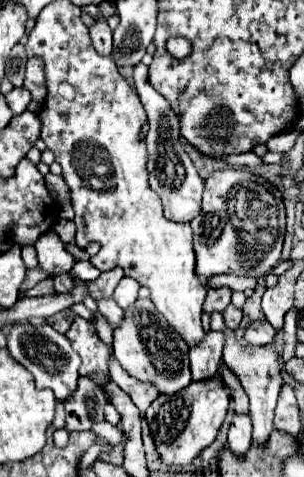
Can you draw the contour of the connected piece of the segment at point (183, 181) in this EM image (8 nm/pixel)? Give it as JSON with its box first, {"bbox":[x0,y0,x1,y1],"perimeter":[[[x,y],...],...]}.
{"bbox":[133,63,205,223],"perimeter":[[[143,63],[135,65],[133,79],[135,79],[135,91],[141,97],[141,103],[147,111],[147,119],[149,119],[149,133],[147,133],[149,163],[147,163],[147,169],[149,169],[151,189],[159,193],[167,219],[189,223],[201,211],[201,195],[203,195],[205,183],[199,177],[197,169],[193,167],[189,155],[185,153],[185,145],[179,135],[179,121],[177,121],[175,111],[171,109],[169,101],[151,87],[151,83],[147,79],[147,65],[143,65]]]}

